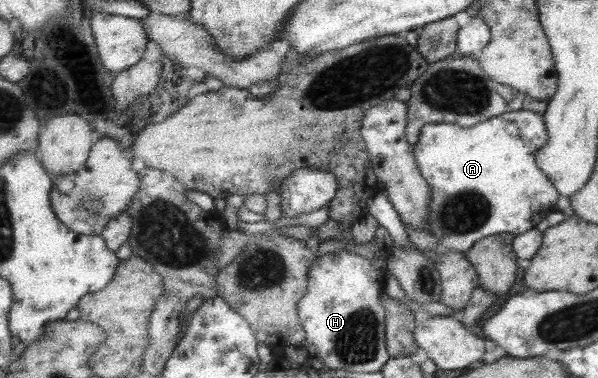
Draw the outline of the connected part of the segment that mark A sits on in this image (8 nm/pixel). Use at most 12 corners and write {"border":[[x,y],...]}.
{"border":[[514,110],[427,123],[412,145],[444,251],[520,235],[555,212]]}

